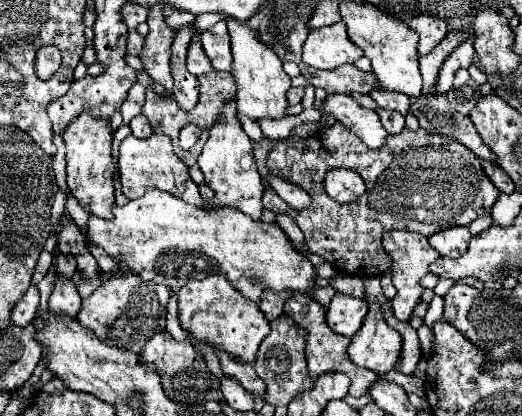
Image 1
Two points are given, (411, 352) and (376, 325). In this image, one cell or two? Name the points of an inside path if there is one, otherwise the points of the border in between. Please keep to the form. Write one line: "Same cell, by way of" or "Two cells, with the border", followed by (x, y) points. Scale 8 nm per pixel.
Two cells, with the border (382, 304), (383, 315), (385, 316), (387, 323), (391, 327), (393, 327), (393, 329), (396, 329), (401, 334), (402, 337), (402, 353), (399, 361)

